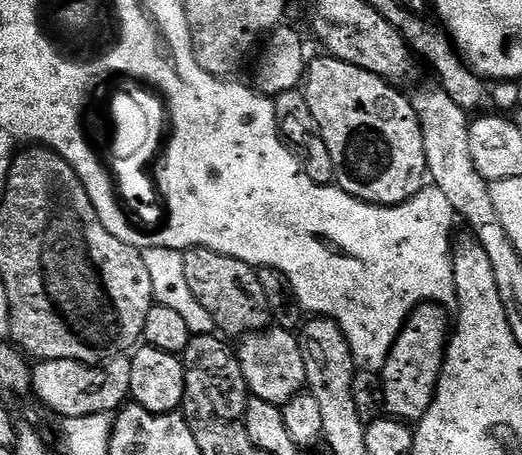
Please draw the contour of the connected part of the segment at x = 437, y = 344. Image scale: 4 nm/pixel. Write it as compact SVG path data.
M422 303L405 319L401 333L395 338L391 350L385 359L385 365L380 368L381 396L385 399L385 408L390 417L406 422L419 422L427 414L431 402L437 393L437 383L441 377L441 367L445 361L445 349L451 335L451 320L445 317L446 309L440 304Z

